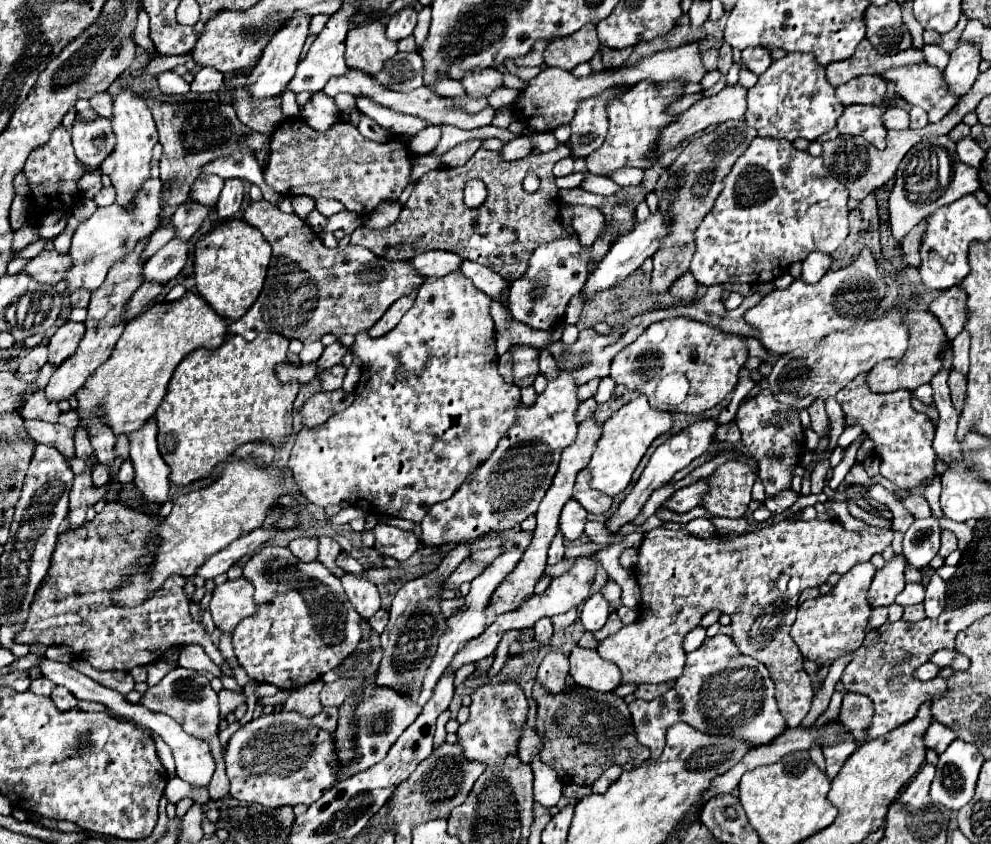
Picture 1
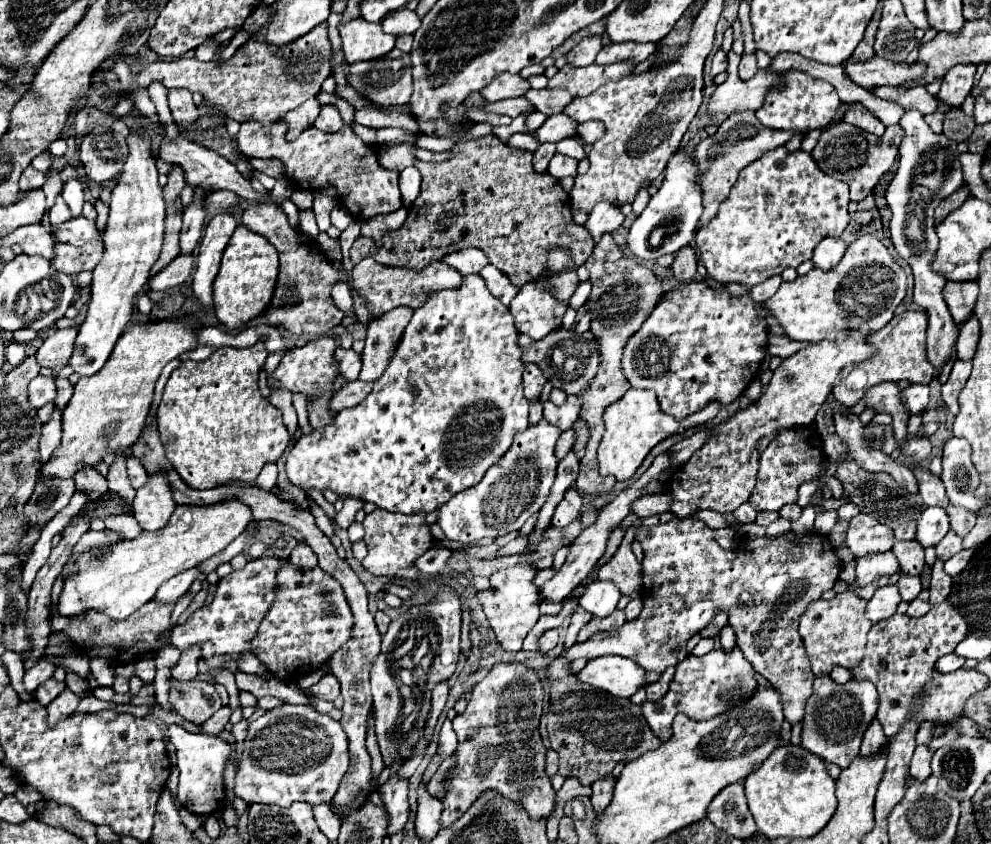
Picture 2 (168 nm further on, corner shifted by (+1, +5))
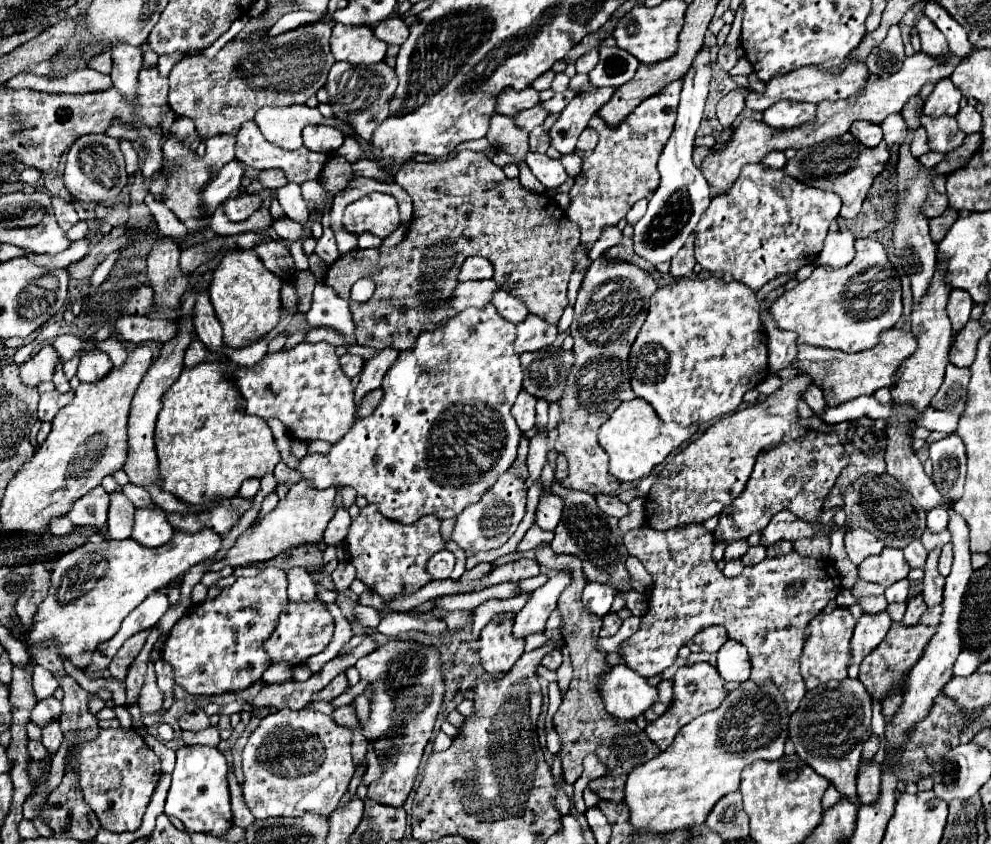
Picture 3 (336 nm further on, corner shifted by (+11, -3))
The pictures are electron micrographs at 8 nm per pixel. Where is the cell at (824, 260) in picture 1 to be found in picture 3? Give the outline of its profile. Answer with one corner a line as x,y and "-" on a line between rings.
836,231
828,233
824,239
824,247
816,257
818,267
832,267
840,269
854,259
854,237
850,231

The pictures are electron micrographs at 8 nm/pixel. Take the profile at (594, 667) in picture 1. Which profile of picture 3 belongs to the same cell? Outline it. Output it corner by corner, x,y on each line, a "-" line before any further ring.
614,665
598,675
598,693
606,711
618,719
634,719
644,713
658,697
644,677
626,665

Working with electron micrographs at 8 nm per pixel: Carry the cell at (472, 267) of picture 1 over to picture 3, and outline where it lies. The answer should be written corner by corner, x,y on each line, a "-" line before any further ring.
502,289
494,291
492,305
496,307
496,311
498,311
504,319
508,319
508,321
512,321
512,323
520,323
520,321
528,315
526,305
524,305
520,299
516,299
514,295
510,295
510,293
502,291

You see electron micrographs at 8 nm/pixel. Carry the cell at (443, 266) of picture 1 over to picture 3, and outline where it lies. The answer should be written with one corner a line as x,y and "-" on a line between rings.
468,257
460,267
458,281
462,281
462,279
466,279
466,281
470,281
470,279
490,279
492,273
494,273
494,269
492,269
488,259
484,259
484,257

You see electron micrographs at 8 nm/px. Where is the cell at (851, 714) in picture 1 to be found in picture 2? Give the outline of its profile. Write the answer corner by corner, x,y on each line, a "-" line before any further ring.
874,719
874,721
870,723
870,727
866,729
866,733
864,733
860,753
862,753
864,757
868,757
868,755
878,755
878,753
886,747
886,743
888,743
888,739
886,739
886,735
884,735
880,723
878,723
878,719

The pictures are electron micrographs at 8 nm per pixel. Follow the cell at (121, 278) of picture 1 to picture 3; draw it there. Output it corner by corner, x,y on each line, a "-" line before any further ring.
92,349
80,351
80,363
78,363
78,373
76,377
82,383
96,383
98,379
102,379
108,371
112,369
112,361
108,357
108,353
100,351
100,349

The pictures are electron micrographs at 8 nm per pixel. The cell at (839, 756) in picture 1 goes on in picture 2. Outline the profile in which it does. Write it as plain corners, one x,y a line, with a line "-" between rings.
828,675
818,677
806,703
806,715
802,719
802,747
826,763
836,763
840,769
846,769
852,759
860,755
860,739
864,737
864,727
872,723
876,711
878,693
870,681
852,679
846,685
838,685

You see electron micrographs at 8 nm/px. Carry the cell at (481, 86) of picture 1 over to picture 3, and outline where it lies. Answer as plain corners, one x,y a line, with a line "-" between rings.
512,87
504,89
498,97
496,97
496,111
502,115
516,115
522,109
530,109
534,105
538,105
538,91
532,87
526,87
522,91
516,91

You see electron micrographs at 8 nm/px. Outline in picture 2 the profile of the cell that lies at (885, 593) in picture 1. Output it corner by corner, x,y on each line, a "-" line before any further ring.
884,585
884,587
880,587
874,593
874,597
868,601
866,619
870,619
876,625
876,623
892,617
896,613
896,607
898,607
900,601
902,601
902,597
900,597
896,585

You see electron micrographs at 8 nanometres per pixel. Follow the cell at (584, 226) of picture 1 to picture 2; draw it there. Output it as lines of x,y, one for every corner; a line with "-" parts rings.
604,235
602,241
594,247
592,255
586,261
586,267
590,271
590,281
592,281
592,291
586,301
586,311
590,315
590,331
598,341
600,347
600,365
596,371
596,377
584,391
578,393
582,407
580,407
580,419
588,425
590,429
590,439
586,443
586,455
580,461
580,475
576,479
576,487
580,493
598,497
606,495
614,489
616,479
612,475
602,477
598,471
598,459
596,459
596,449
600,445
600,439
604,435
604,409
612,405
614,401
622,399
624,393
630,389
628,379
622,373
622,353
624,345
628,339
640,329
640,325
646,321
646,317
652,313
652,309
658,305
662,297
662,281
656,277
656,273
634,259
626,257
622,249
614,243
612,235

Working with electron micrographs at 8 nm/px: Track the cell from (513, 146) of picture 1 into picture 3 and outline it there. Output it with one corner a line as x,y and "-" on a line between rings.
602,87
598,91
592,91
590,95
576,95
552,125
548,133
550,147
558,149
560,153
572,153
576,149
578,135
590,121
590,115
594,115
594,111
598,111
614,91
614,87

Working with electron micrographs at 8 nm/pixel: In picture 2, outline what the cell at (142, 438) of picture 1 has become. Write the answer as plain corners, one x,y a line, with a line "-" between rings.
156,473
148,477
148,483
136,491
134,499
134,517
144,531
156,531
168,525
168,519
176,503
168,487
166,475

